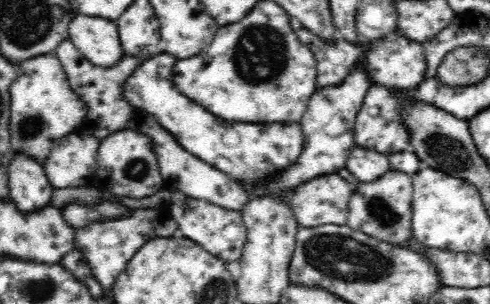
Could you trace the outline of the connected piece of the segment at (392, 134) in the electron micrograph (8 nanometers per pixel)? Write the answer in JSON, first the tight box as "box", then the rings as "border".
{"box":[354,84,411,154],"border":[[[374,84],[366,94],[361,110],[358,112],[354,124],[354,143],[356,147],[392,154],[411,150],[408,143],[408,130],[401,116],[401,94],[402,90],[386,88]]]}

